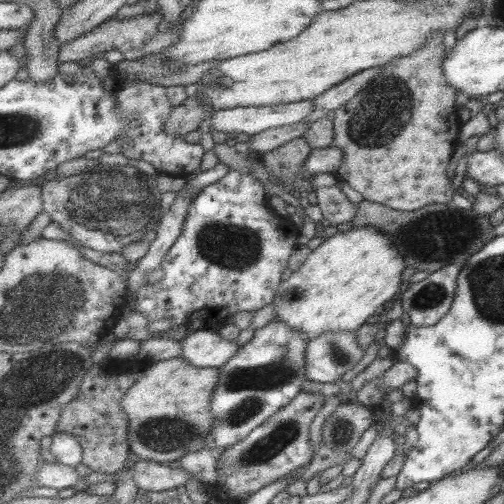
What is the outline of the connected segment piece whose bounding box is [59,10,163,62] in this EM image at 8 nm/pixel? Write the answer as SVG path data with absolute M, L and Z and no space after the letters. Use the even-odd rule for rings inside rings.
M158 10L153 13L129 17L128 19L119 20L114 16L113 18L110 17L109 20L95 26L93 30L89 30L86 34L81 34L75 40L62 45L59 60L60 62L77 62L81 58L90 57L97 52L113 49L119 51L125 60L137 60L145 55L142 49L143 41L151 38L157 32L162 20L163 16Z

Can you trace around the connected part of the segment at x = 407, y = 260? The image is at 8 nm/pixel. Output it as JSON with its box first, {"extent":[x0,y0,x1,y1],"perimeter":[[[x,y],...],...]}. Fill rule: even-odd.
{"extent":[350,200,494,273],"perimeter":[[[361,200],[354,205],[354,208],[355,213],[350,219],[352,227],[367,226],[381,232],[397,250],[404,266],[418,271],[431,273],[447,264],[467,260],[473,252],[477,252],[481,246],[494,238],[491,235],[493,227],[489,224],[489,216],[476,216],[472,208],[458,210],[452,203],[432,203],[413,212],[403,212]],[[459,250],[461,250],[461,256],[459,256]]]}

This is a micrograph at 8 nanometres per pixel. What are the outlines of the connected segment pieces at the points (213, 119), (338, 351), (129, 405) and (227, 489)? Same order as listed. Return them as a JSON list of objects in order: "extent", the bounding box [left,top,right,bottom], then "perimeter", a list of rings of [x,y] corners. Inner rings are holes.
[{"extent":[207,100,314,135],"perimeter":[[[311,100],[277,103],[271,106],[227,107],[219,110],[214,109],[213,115],[211,115],[210,120],[207,121],[211,122],[211,126],[213,126],[213,129],[217,130],[217,132],[225,132],[230,135],[243,132],[243,134],[253,135],[267,128],[301,122],[302,118],[305,118],[305,116],[314,109]]]},{"extent":[305,331,364,382],"perimeter":[[[353,331],[323,332],[305,346],[305,378],[308,382],[334,382],[351,370],[364,354]]]},{"extent":[121,357,217,463],"perimeter":[[[173,357],[166,360],[147,364],[147,369],[141,377],[137,377],[129,389],[121,397],[121,410],[128,415],[128,442],[131,451],[137,458],[156,463],[177,461],[184,454],[205,448],[203,437],[211,429],[211,414],[209,412],[209,399],[217,383],[217,368],[201,368],[191,366],[183,358]]]},{"extent":[211,391,324,502],"perimeter":[[[299,391],[289,403],[256,426],[245,438],[224,449],[215,463],[217,481],[211,486],[213,496],[219,498],[219,502],[223,498],[236,502],[241,494],[250,495],[289,475],[297,467],[309,464],[313,455],[313,446],[309,442],[309,425],[323,405],[324,398],[320,393]]]}]

